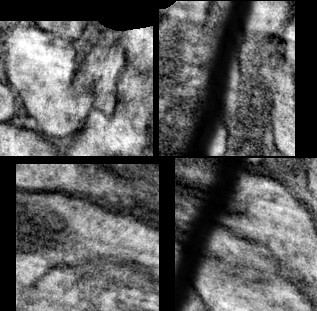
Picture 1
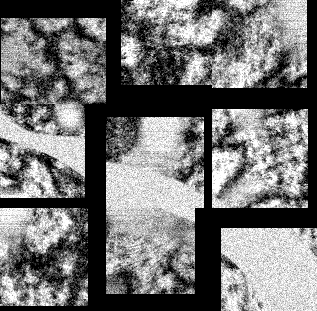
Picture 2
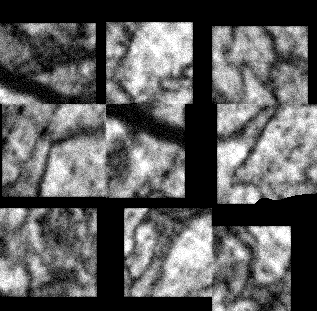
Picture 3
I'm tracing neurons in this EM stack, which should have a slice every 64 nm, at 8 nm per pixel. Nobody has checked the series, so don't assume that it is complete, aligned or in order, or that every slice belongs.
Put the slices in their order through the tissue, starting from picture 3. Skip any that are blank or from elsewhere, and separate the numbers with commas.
3, 2, 1

